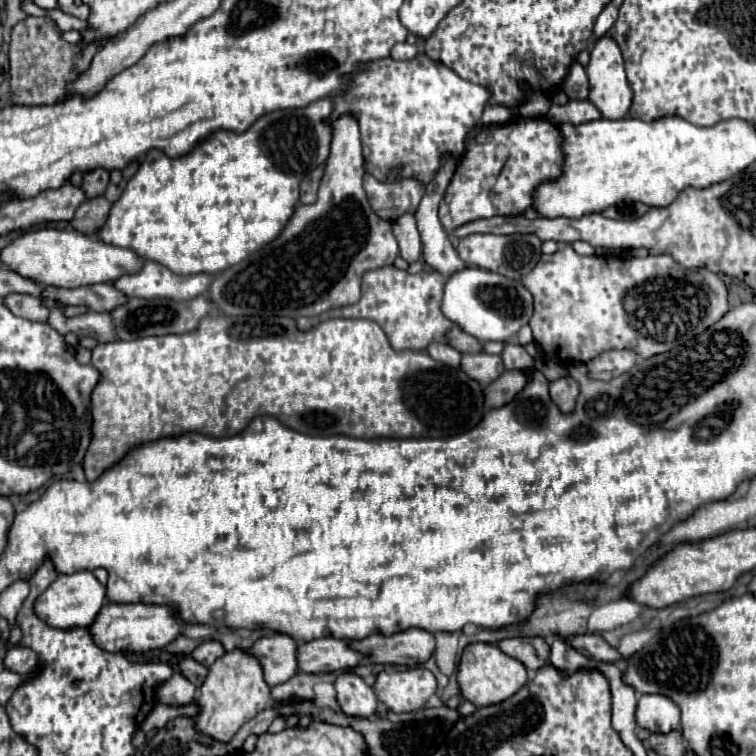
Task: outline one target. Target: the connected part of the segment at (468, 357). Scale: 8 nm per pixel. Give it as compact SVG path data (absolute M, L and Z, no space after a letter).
M462 354L462 364L460 364L462 372L480 382L482 386L488 386L488 382L496 380L496 374L502 374L504 364L500 362L500 356L492 356L492 354Z

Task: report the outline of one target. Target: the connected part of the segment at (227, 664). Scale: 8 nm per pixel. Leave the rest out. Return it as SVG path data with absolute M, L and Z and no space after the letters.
M244 650L228 652L210 666L208 676L200 688L200 696L194 700L194 704L198 706L198 714L192 716L194 730L200 736L228 744L236 736L240 726L252 720L270 702L270 688L264 682L258 660L254 656L248 656Z

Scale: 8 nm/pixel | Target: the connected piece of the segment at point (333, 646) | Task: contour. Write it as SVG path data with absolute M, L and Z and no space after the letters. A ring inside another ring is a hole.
M332 636L318 638L310 642L298 644L298 668L304 674L320 674L334 672L344 668L354 668L362 654L348 648L346 640L336 640Z

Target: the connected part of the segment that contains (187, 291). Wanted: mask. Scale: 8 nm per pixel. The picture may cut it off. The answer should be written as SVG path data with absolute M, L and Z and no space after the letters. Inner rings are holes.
M144 262L140 272L124 274L124 278L116 278L114 286L126 296L192 300L208 290L210 276L208 274L180 276L170 272L162 264Z

